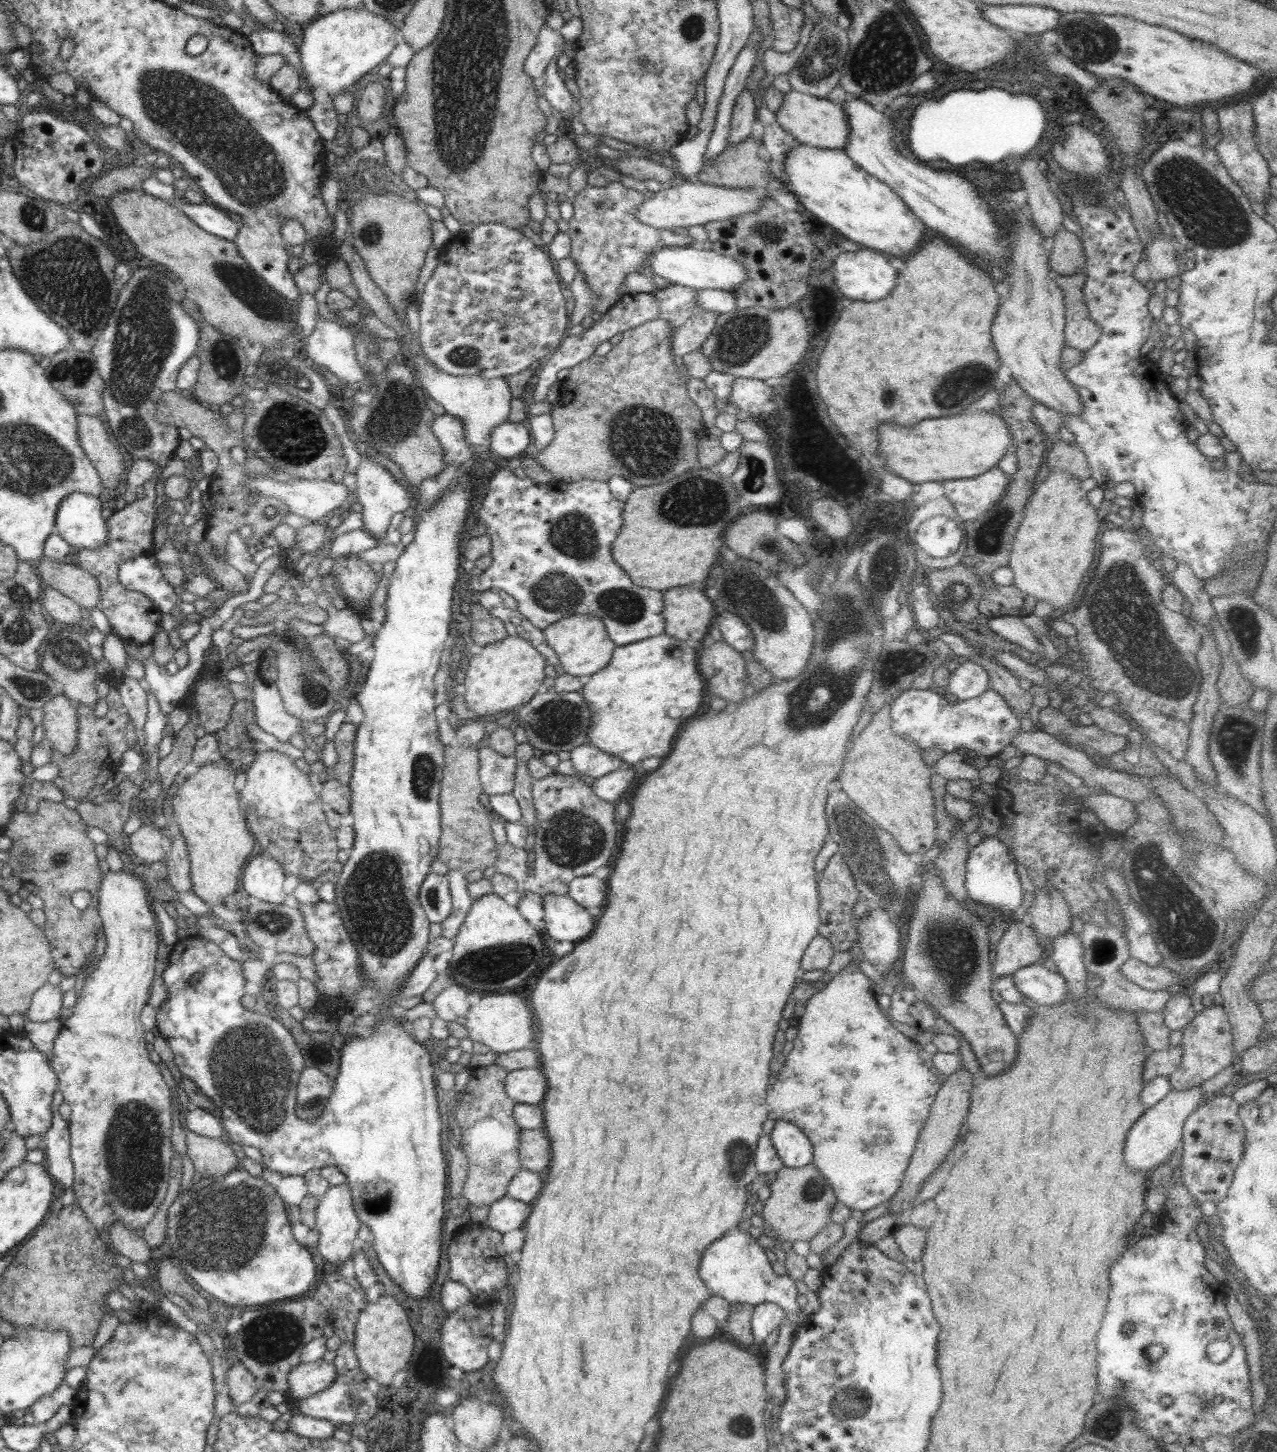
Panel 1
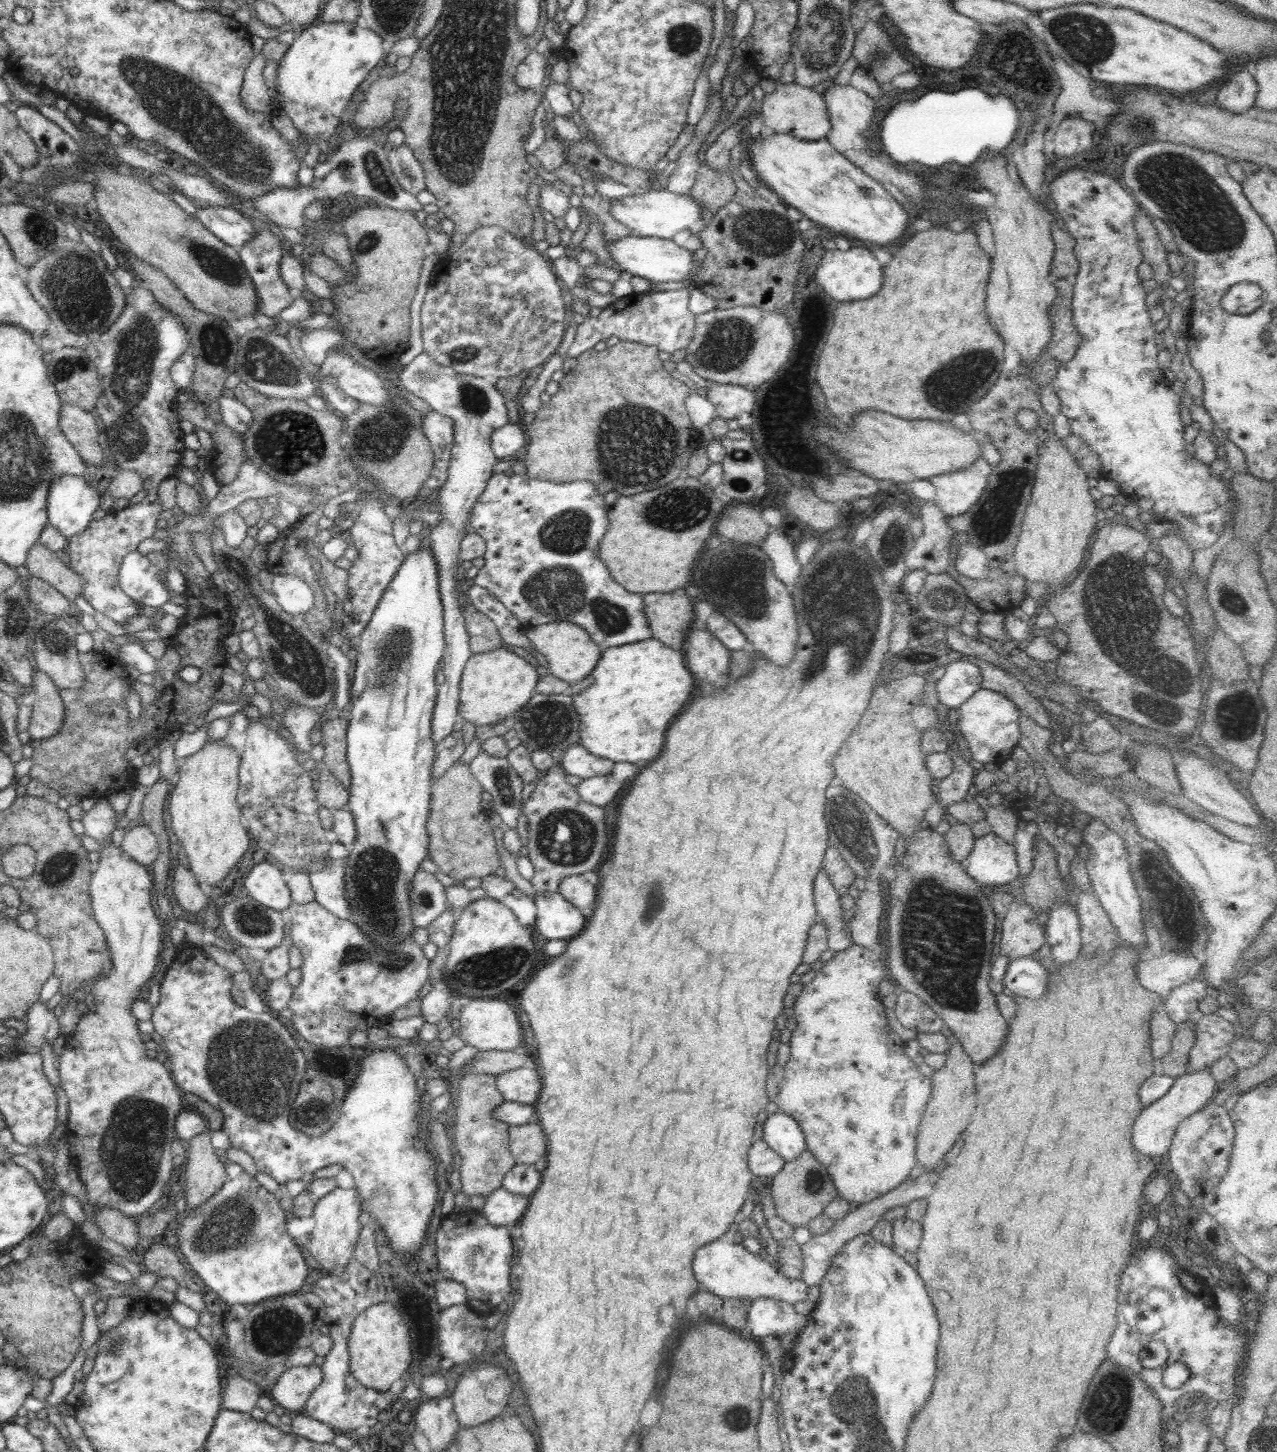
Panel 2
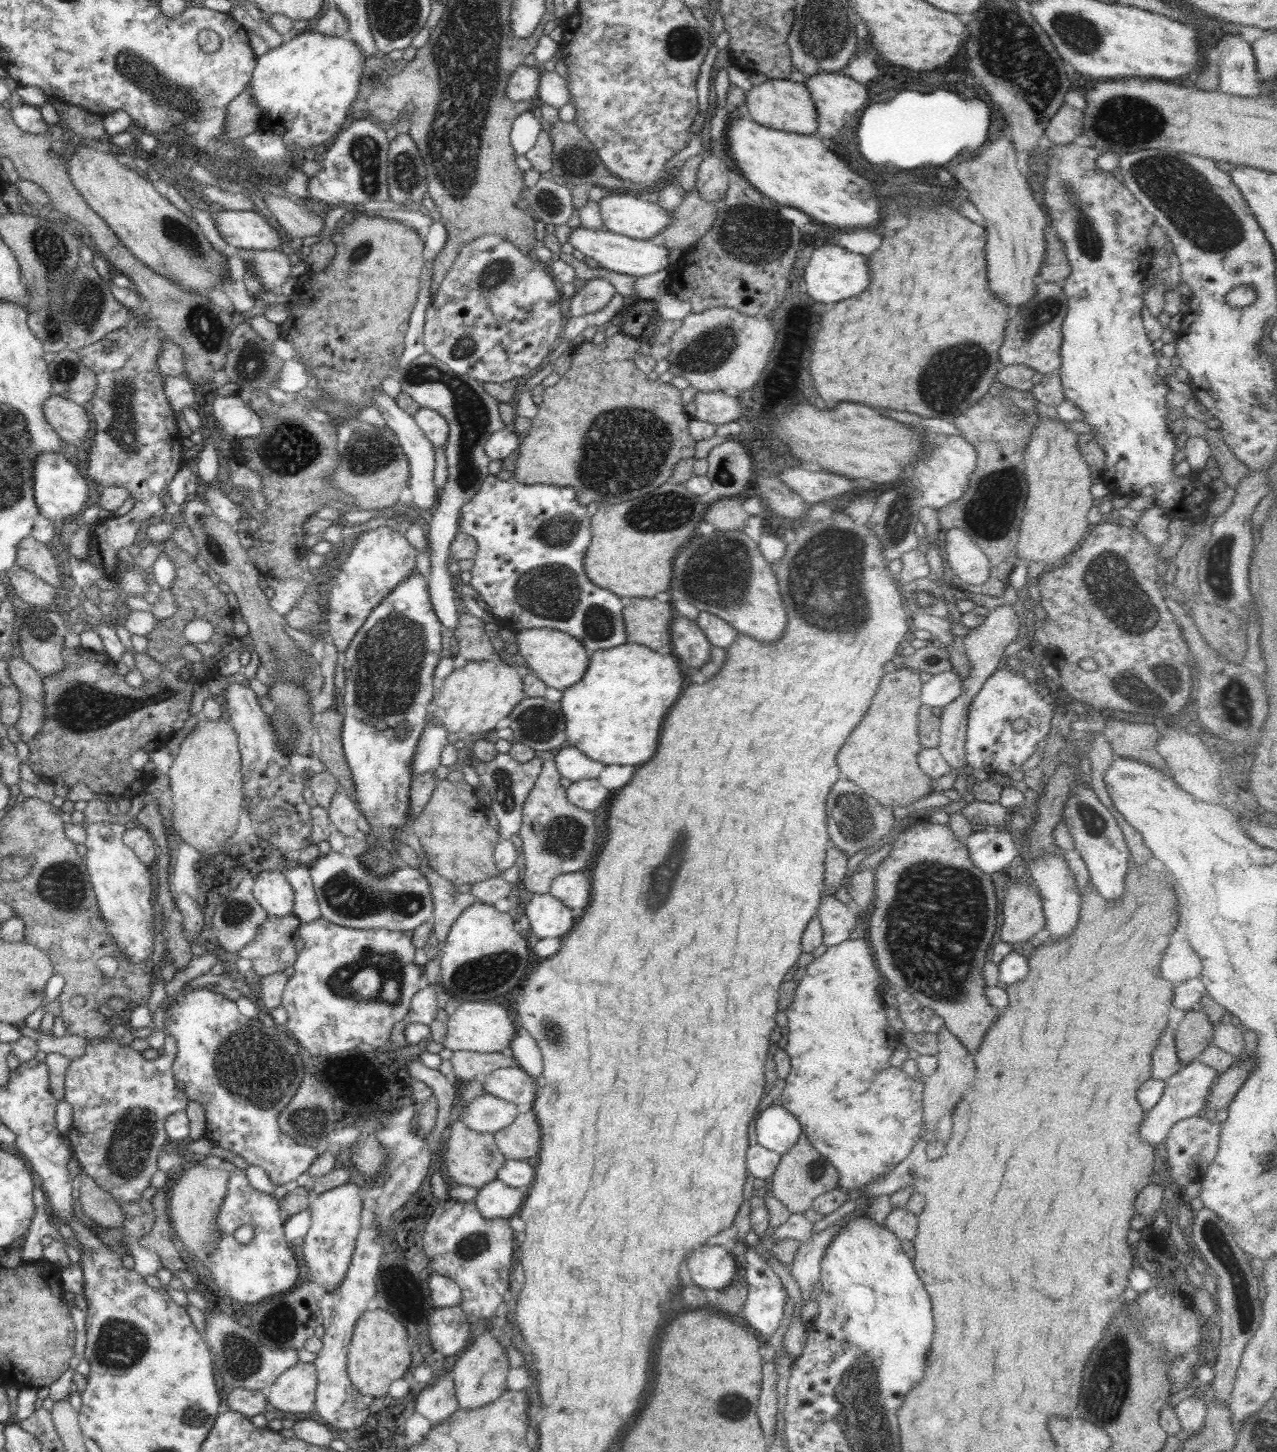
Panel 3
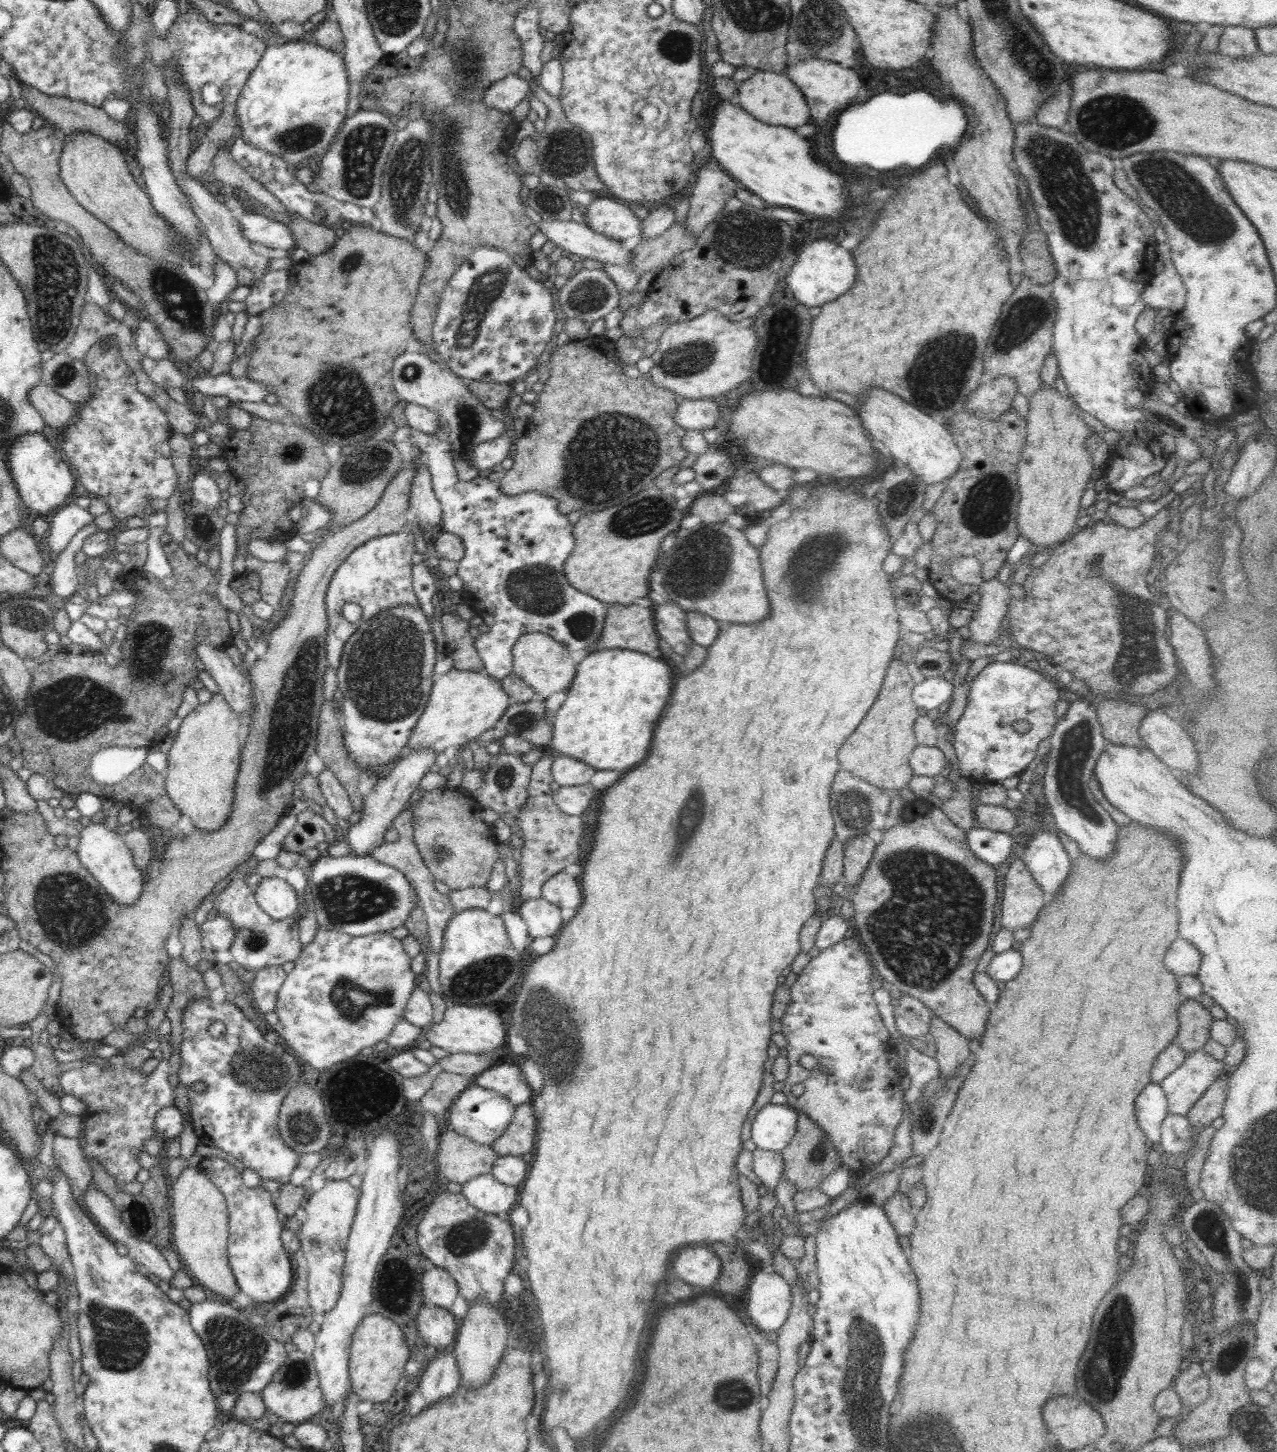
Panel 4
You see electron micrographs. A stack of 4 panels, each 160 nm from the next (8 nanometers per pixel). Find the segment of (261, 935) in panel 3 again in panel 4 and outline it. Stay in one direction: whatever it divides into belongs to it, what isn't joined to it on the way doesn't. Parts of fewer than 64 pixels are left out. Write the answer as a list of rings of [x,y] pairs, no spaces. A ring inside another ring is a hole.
[[[248,860],[237,866],[235,875],[228,888],[214,898],[212,910],[218,913],[218,917],[226,917],[233,924],[235,935],[229,951],[234,962],[238,962],[244,969],[250,972],[258,972],[269,966],[282,966],[285,962],[298,960],[303,945],[298,937],[299,918],[296,915],[286,920],[274,920],[264,913],[255,900],[255,889],[246,882],[248,871],[256,869],[258,860]]]

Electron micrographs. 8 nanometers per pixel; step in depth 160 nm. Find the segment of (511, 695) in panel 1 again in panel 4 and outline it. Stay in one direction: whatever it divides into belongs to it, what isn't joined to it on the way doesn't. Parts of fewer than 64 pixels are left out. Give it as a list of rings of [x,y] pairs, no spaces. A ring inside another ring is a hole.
[[[453,668],[445,674],[435,675],[429,701],[412,729],[407,748],[399,758],[406,758],[410,750],[431,748],[437,755],[446,748],[460,747],[474,738],[489,736],[502,713],[510,704],[509,696],[503,691],[501,679],[493,678],[484,671],[458,670]]]

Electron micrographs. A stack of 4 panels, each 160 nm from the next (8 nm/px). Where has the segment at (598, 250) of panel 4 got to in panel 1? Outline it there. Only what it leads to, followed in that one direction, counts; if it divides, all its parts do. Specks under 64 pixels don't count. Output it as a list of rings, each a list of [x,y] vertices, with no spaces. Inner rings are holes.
[[[672,246],[653,252],[648,258],[649,274],[662,276],[671,284],[688,286],[696,290],[716,289],[730,292],[747,279],[745,268],[729,255],[718,254],[711,250],[696,247]]]

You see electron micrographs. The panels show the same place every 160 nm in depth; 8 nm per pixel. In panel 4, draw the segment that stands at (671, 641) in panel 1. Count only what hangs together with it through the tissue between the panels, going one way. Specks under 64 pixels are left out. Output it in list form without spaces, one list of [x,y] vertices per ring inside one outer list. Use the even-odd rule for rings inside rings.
[[[628,649],[588,653],[577,664],[566,700],[553,713],[552,736],[546,744],[548,753],[577,758],[596,770],[630,768],[648,754],[654,726],[670,692],[672,669],[657,654]]]

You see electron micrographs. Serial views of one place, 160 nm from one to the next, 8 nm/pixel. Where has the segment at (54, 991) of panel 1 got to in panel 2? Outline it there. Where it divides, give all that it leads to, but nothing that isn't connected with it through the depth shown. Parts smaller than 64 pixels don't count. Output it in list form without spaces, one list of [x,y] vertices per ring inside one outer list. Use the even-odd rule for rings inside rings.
[[[40,1000],[29,1008],[24,1021],[27,1031],[20,1036],[30,1046],[42,1046],[47,1040],[53,1041],[61,1033],[59,1020]]]

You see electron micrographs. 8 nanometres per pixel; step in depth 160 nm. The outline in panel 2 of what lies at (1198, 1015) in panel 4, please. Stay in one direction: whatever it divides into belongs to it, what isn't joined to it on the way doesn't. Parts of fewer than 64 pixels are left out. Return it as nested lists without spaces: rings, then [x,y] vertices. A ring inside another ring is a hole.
[[[1178,1023],[1170,1052],[1157,1061],[1157,1072],[1173,1078],[1188,1072],[1189,1056],[1195,1043],[1195,1025]]]

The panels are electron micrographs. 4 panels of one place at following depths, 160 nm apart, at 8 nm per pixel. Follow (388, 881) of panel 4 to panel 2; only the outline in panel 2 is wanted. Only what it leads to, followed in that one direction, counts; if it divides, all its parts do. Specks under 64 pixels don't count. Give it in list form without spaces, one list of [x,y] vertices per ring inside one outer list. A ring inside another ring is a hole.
[[[331,860],[320,872],[308,873],[315,895],[315,902],[334,916],[350,921],[350,906],[346,902],[344,888],[344,866]],[[421,870],[411,880],[409,891],[415,928],[427,927],[448,908],[445,887],[436,879],[435,874]]]

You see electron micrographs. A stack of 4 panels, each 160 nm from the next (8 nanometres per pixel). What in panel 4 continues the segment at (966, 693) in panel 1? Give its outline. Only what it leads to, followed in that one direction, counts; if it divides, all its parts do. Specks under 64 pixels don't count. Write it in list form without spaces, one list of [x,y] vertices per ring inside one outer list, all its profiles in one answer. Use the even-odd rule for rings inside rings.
[[[943,675],[920,680],[920,683],[914,685],[911,697],[918,708],[925,708],[936,715],[945,707],[954,691],[950,677]]]

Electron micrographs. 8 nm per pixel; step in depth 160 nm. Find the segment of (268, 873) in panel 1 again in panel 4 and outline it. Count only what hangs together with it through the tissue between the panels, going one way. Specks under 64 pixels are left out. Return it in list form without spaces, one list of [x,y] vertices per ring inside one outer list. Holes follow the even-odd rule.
[[[262,878],[260,885],[254,889],[256,903],[270,918],[280,921],[296,915],[299,908],[297,892],[286,880]]]

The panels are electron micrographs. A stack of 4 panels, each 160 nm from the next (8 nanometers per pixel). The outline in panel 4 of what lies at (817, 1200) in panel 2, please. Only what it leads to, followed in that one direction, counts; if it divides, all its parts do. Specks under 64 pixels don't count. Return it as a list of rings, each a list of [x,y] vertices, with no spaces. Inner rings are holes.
[[[798,1114],[795,1135],[781,1152],[784,1161],[783,1177],[792,1181],[797,1191],[818,1189],[819,1182],[843,1164],[835,1146],[827,1138],[821,1126],[806,1117],[806,1114]]]

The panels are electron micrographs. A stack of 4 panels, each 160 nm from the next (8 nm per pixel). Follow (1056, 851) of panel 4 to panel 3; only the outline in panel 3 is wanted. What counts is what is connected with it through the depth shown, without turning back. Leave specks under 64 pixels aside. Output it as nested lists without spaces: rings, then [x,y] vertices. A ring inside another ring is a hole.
[[[1044,856],[1044,858],[1038,858],[1034,862],[1028,861],[1026,868],[1034,879],[1038,892],[1040,892],[1039,897],[1041,898],[1046,929],[1050,932],[1050,938],[1057,939],[1060,936],[1068,936],[1074,930],[1076,922],[1078,922],[1078,912],[1080,912],[1080,902],[1082,900],[1080,900],[1079,888],[1067,863],[1062,857]]]

